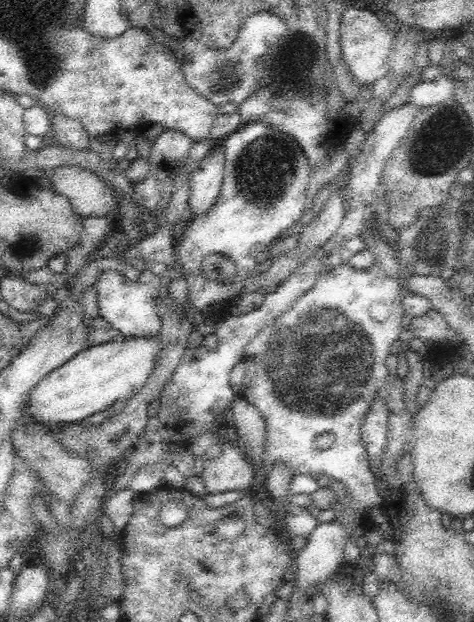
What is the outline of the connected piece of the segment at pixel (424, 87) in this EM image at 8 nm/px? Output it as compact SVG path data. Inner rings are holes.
M440 73L432 81L420 80L409 93L408 104L421 110L434 105L444 105L455 95L455 81Z

